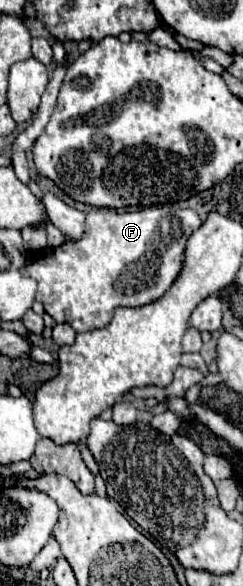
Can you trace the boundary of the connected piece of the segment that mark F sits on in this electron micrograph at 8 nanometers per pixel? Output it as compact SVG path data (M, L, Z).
M170 203L141 208L128 206L121 210L92 208L86 214L86 230L82 238L64 238L64 242L58 248L46 248L38 252L38 258L26 264L22 272L38 282L38 302L44 304L44 310L58 324L70 324L74 332L104 328L110 324L116 308L146 306L150 302L160 300L168 292L168 288L182 272L186 242L200 226L202 220L192 208L174 208Z

